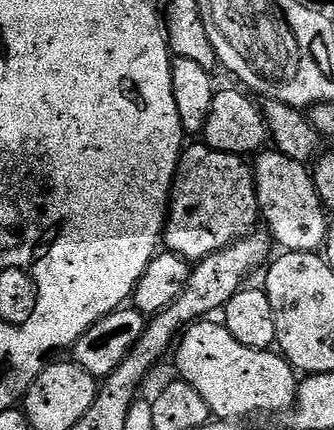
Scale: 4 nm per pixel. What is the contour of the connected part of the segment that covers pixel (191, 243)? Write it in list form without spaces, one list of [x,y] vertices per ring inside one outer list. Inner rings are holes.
[[[204,144],[190,146],[181,151],[174,179],[170,187],[168,209],[164,219],[164,246],[171,254],[177,254],[191,263],[197,264],[203,258],[223,250],[238,239],[246,237],[259,225],[258,200],[254,195],[253,179],[249,167],[236,154],[225,154],[212,150]]]

